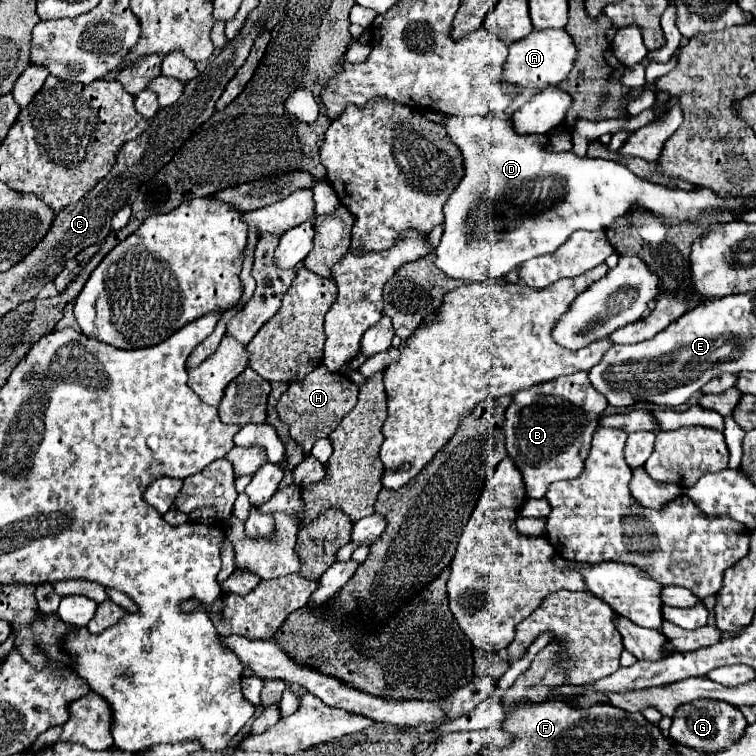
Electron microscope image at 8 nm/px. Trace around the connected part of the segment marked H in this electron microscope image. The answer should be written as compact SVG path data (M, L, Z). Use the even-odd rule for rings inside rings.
M324 364L316 366L302 384L290 384L290 388L280 396L276 410L280 420L290 428L290 436L294 442L310 454L312 446L320 438L328 438L330 432L338 426L338 422L354 408L358 398L358 388L346 378L330 374ZM286 404L292 404L292 408L286 408Z

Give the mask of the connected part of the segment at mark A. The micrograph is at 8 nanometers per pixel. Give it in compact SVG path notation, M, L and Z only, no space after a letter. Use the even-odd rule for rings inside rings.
M554 28L554 30L534 30L530 36L510 44L510 54L504 64L504 80L510 84L516 84L520 88L544 88L548 84L562 82L570 70L574 68L578 56L578 46L574 44L574 38L566 32L566 28Z

